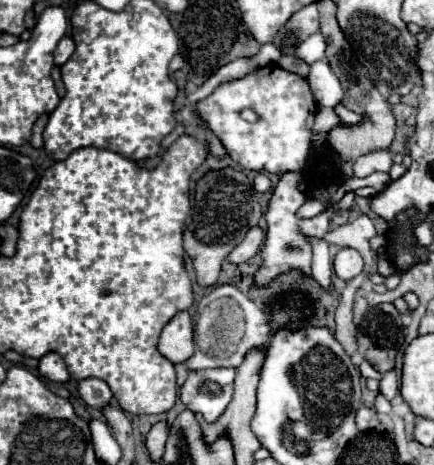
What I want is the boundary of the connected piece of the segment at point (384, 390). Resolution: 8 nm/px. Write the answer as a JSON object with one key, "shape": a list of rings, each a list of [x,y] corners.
{"shape":[[[389,370],[387,374],[383,374],[383,378],[379,380],[379,392],[387,400],[393,400],[393,396],[399,392],[399,382],[397,382],[397,376],[395,376],[393,370]]]}

